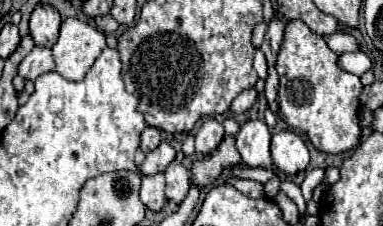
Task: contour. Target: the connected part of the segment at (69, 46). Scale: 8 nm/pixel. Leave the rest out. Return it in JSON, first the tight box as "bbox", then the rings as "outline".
{"bbox":[53,17,105,81],"outline":[[[69,17],[63,21],[59,41],[53,45],[55,71],[69,81],[81,81],[105,47],[101,31],[77,17]]]}

